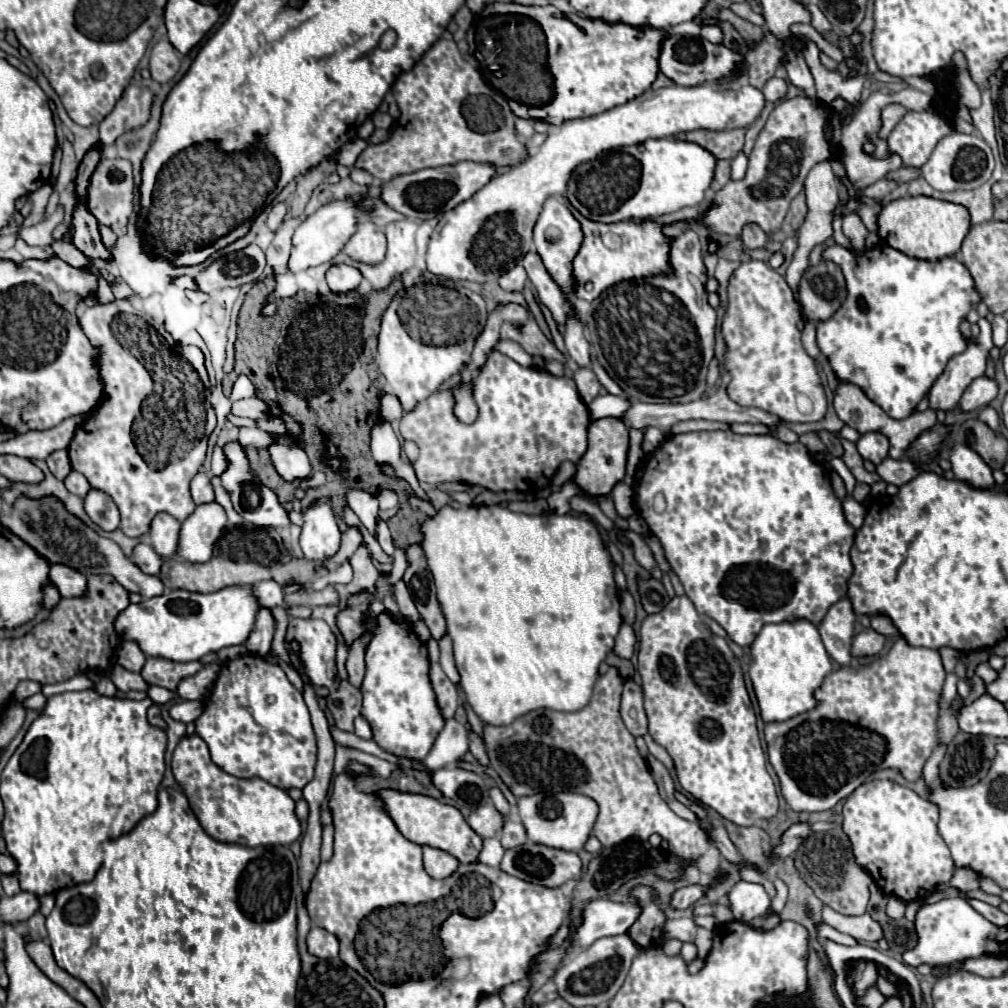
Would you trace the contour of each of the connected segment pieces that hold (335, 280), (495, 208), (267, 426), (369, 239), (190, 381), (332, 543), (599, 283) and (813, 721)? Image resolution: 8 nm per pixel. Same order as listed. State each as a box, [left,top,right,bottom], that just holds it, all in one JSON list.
[[327,263,363,293],[427,79,765,281],[231,397,287,435],[343,219,387,263],[67,299,217,537],[299,497,341,561],[569,204,671,301],[765,635,945,811]]

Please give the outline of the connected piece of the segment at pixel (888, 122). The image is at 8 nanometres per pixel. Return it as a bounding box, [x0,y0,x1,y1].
[879,103,907,137]

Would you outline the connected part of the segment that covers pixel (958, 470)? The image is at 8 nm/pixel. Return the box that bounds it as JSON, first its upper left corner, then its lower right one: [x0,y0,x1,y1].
[949,443,995,489]

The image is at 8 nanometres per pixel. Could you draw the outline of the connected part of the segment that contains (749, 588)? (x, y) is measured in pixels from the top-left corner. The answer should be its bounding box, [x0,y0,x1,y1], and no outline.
[635,431,855,647]

